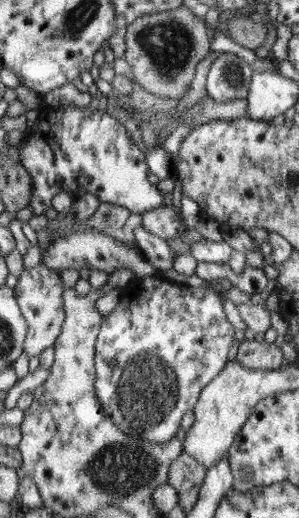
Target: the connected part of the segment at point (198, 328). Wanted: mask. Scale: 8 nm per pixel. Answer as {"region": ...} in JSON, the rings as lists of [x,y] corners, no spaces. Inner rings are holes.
{"region":[[[157,272],[152,276],[134,276],[130,283],[122,290],[123,297],[120,298],[118,305],[108,315],[103,316],[101,328],[98,331],[98,341],[95,343],[96,357],[94,357],[94,368],[96,379],[94,380],[94,387],[96,389],[96,396],[102,406],[102,410],[104,410],[104,414],[108,414],[108,417],[112,418],[114,424],[119,429],[122,429],[123,433],[131,437],[142,437],[150,442],[167,443],[172,437],[176,437],[184,414],[196,406],[199,394],[202,392],[201,390],[226,367],[228,353],[235,342],[235,328],[226,319],[222,299],[213,288],[204,287],[201,290],[196,287],[190,287],[190,285],[174,279],[170,275]]]}

